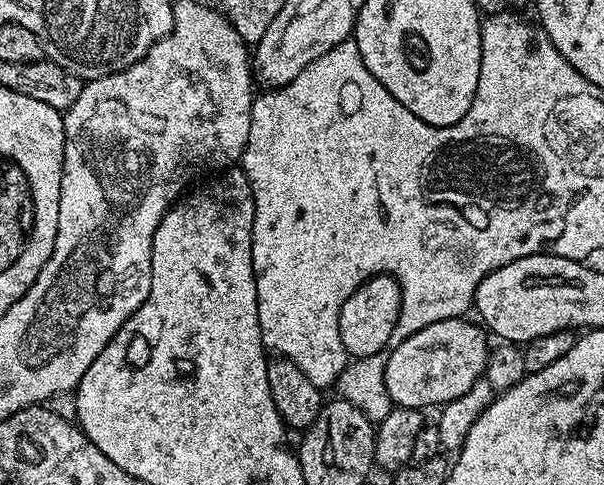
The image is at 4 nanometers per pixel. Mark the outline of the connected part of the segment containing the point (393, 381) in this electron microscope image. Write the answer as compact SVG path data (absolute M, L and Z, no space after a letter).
M459 317L436 321L436 325L428 325L403 338L398 343L399 347L395 346L385 356L387 391L394 405L411 409L438 409L468 393L485 376L492 343L489 343L491 340L487 332L477 322L469 323L468 320Z

